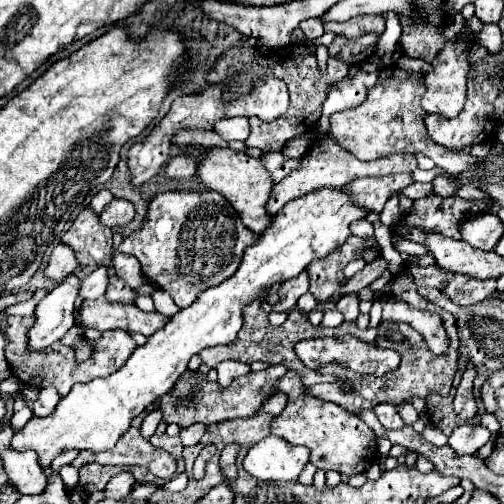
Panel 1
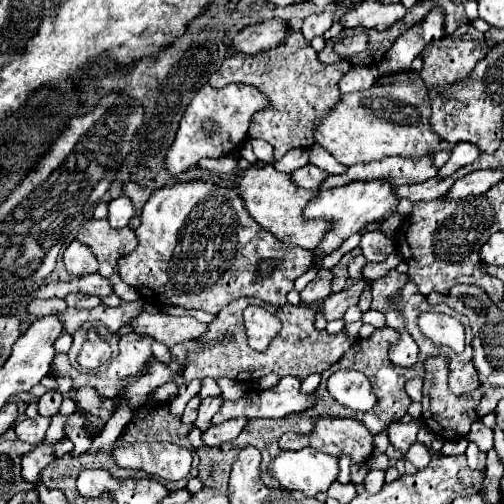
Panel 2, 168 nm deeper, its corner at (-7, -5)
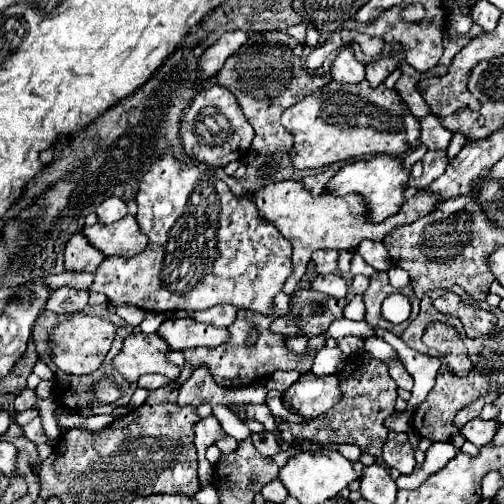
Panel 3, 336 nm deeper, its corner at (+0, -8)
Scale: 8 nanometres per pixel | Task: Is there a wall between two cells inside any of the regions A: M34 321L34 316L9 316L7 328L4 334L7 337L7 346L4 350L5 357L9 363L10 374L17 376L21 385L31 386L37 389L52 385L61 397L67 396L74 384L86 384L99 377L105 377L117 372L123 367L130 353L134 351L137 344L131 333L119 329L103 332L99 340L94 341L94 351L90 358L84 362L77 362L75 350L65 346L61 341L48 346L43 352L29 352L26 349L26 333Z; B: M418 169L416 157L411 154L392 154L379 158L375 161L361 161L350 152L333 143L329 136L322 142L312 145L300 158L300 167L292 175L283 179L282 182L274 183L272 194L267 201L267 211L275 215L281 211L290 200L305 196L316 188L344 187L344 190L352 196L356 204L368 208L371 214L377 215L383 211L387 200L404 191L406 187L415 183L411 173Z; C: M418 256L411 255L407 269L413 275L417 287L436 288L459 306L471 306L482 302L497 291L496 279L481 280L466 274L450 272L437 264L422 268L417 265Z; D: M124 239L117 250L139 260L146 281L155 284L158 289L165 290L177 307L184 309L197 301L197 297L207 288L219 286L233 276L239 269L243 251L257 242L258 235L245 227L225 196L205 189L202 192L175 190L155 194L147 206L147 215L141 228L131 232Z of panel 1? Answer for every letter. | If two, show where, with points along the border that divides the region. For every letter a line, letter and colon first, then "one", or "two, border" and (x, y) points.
A: one
B: two, border (410, 173), (400, 172), (379, 176), (356, 177), (344, 187)
C: one
D: one

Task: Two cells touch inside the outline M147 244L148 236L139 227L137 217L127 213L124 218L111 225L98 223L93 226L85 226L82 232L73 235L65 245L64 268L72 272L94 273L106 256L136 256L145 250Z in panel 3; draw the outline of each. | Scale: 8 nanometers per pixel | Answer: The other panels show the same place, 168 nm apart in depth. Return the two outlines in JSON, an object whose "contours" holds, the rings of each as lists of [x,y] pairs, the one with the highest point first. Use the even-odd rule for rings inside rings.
{"contours":[[[[127,213],[124,218],[111,225],[95,224],[85,226],[82,234],[94,248],[106,256],[136,256],[145,250],[148,236],[142,232],[137,217]]],[[[78,232],[65,245],[64,268],[72,272],[94,273],[105,258],[105,254],[94,248],[82,232]]]]}

